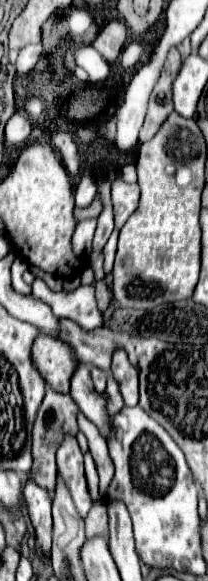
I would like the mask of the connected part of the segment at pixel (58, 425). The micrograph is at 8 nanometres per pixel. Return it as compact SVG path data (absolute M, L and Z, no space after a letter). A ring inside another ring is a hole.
M51 387L45 393L45 399L37 411L37 419L33 425L33 471L35 471L35 481L43 487L49 489L49 493L53 495L55 489L55 473L57 473L57 465L55 465L55 451L63 439L65 433L77 435L79 427L77 427L77 407L75 401L71 399L71 395L53 391Z

